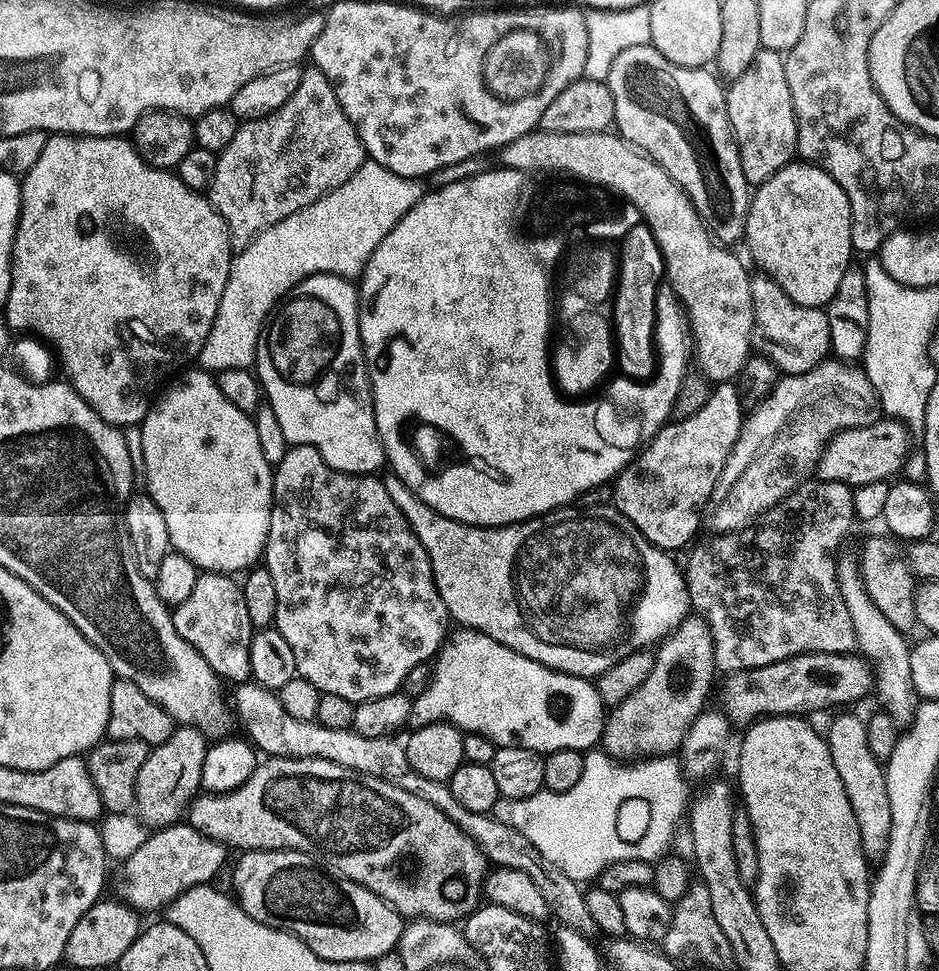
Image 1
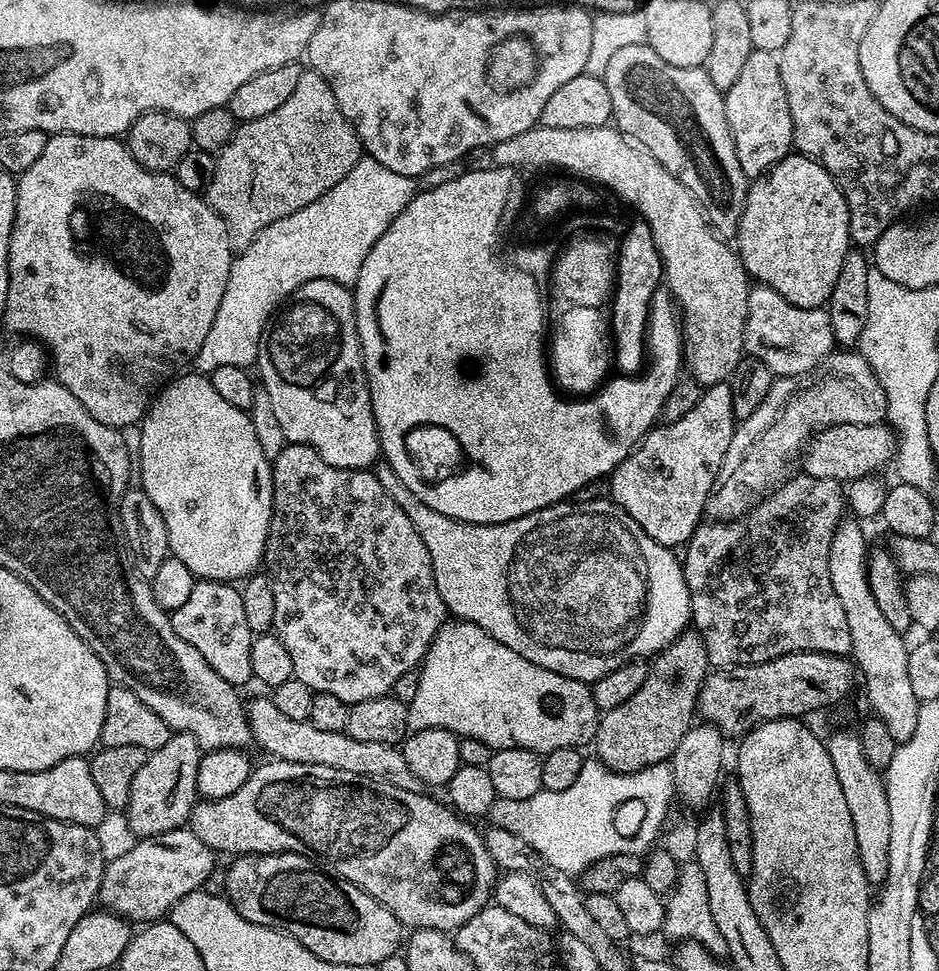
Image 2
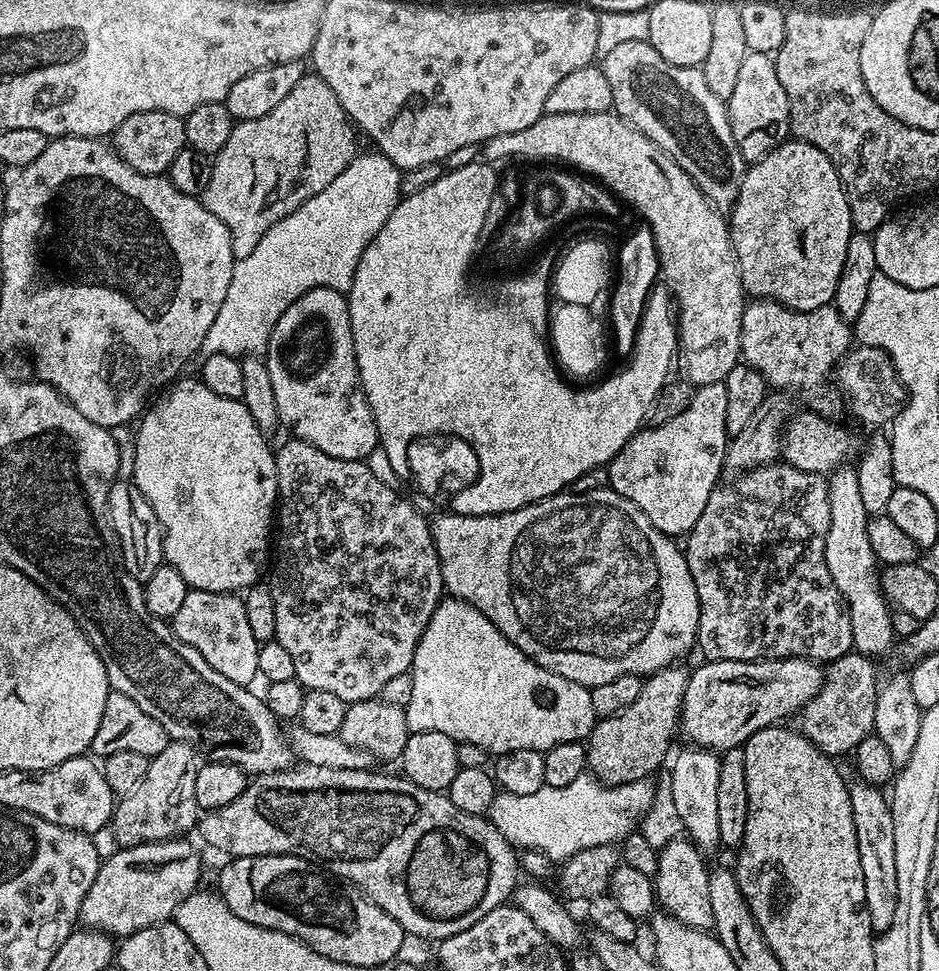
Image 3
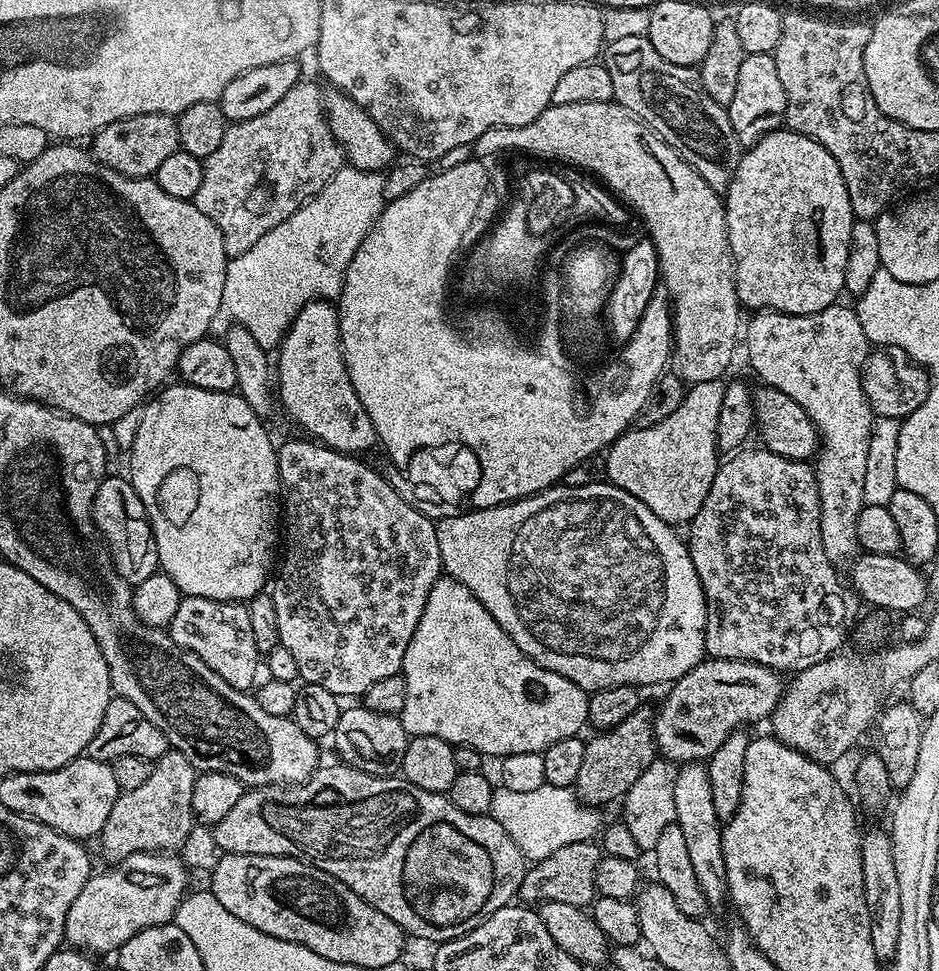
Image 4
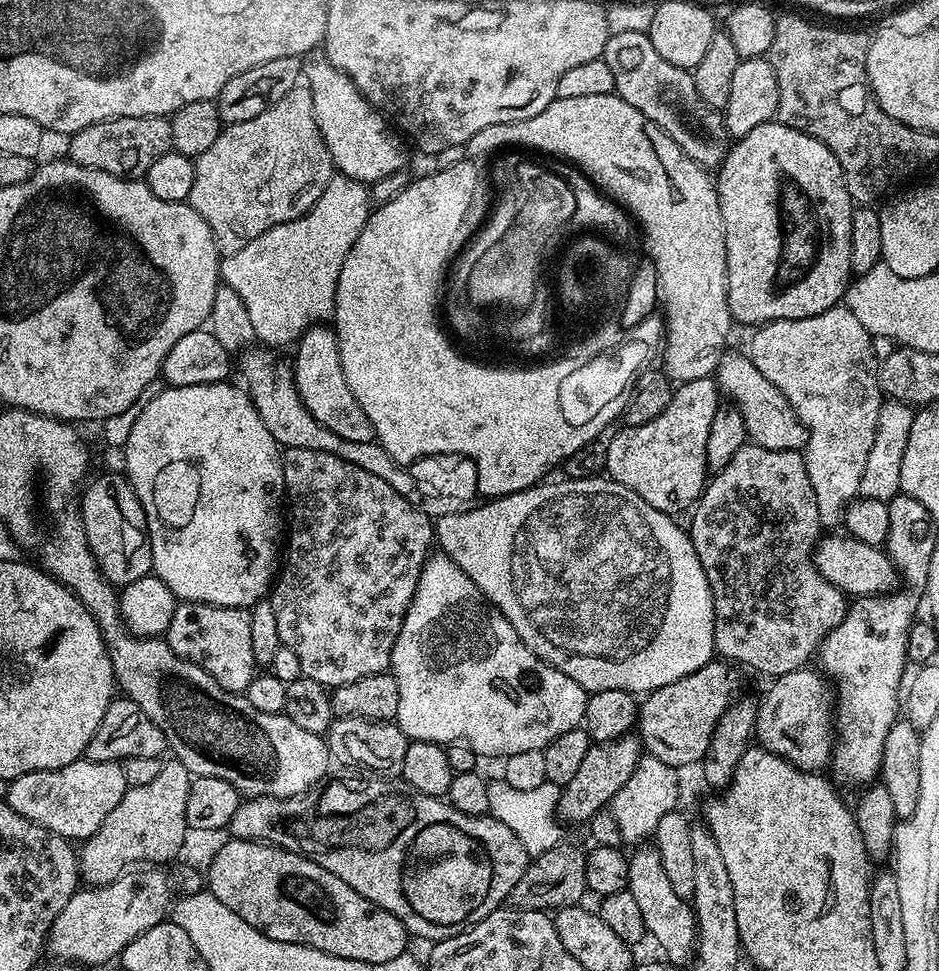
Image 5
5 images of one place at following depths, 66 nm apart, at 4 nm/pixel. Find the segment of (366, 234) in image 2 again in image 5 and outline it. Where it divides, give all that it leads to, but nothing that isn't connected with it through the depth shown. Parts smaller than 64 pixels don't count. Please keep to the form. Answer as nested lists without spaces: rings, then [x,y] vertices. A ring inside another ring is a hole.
[[[336,174],[326,190],[322,190],[322,198],[318,198],[318,202],[314,202],[306,214],[290,222],[282,222],[282,226],[274,226],[266,230],[266,234],[258,234],[254,242],[221,259],[221,281],[227,288],[234,290],[242,302],[246,302],[250,323],[254,325],[254,334],[261,345],[272,350],[279,350],[287,344],[295,345],[309,328],[327,321],[324,319],[327,316],[329,319],[335,313],[338,274],[342,274],[342,262],[346,262],[350,246],[358,242],[362,226],[366,226],[369,211],[369,189],[359,180]]]

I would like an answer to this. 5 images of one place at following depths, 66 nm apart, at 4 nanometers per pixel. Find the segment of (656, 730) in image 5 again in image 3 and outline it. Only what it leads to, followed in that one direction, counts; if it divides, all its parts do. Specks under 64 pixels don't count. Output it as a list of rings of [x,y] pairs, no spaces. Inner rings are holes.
[[[788,656],[785,660],[710,660],[691,669],[684,695],[684,711],[678,729],[689,745],[711,749],[717,754],[747,744],[758,730],[779,725],[787,716],[795,717],[804,704],[823,686],[825,669],[815,660]]]

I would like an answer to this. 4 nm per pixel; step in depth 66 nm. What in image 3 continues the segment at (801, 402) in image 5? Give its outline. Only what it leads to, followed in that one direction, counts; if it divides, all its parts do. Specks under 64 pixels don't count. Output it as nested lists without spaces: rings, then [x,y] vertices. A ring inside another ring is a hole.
[[[753,299],[745,303],[740,331],[743,363],[754,366],[773,389],[785,393],[812,392],[827,382],[854,344],[854,328],[832,304],[799,312],[775,300]],[[841,466],[827,477],[827,481],[830,494],[830,530],[826,530],[826,570],[830,570],[830,578],[834,578],[834,586],[838,586],[844,604],[848,607],[853,649],[864,656],[879,658],[894,644],[893,609],[880,591],[878,561],[870,546],[868,533],[870,515],[861,499],[857,469]]]

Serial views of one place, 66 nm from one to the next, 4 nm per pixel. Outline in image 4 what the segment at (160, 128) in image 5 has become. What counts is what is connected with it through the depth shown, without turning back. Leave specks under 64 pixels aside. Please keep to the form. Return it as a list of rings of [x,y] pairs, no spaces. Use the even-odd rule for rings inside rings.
[[[155,112],[127,116],[118,122],[110,122],[110,126],[91,137],[90,151],[99,164],[105,164],[118,174],[134,178],[155,177],[163,160],[170,158],[170,154],[181,151],[176,116],[166,112]]]

